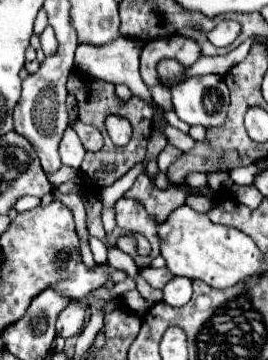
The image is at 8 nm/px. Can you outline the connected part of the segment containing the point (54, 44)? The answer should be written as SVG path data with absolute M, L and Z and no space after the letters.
M48 26L48 28L44 30L44 34L40 36L40 42L42 42L42 50L44 50L46 56L52 56L52 54L58 50L58 40L56 40L54 30L52 30L50 26Z

